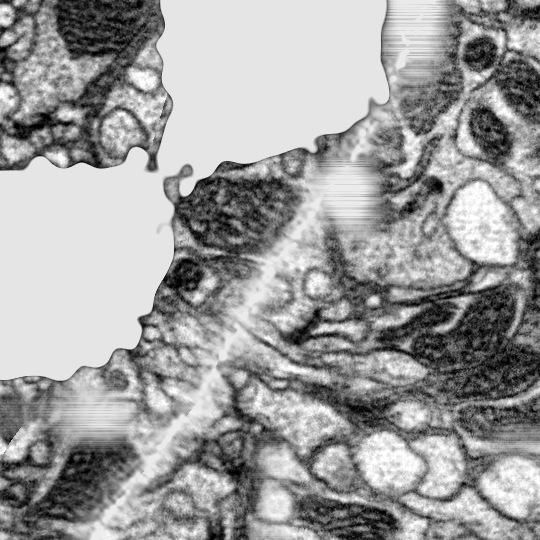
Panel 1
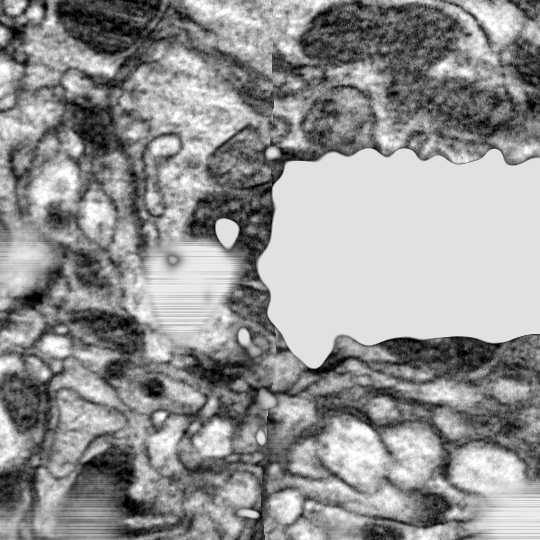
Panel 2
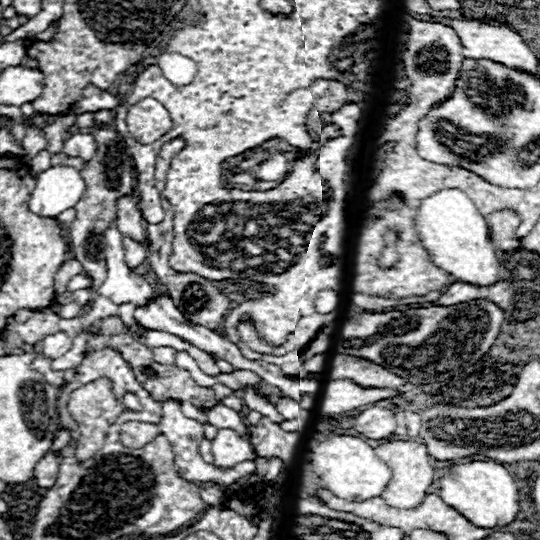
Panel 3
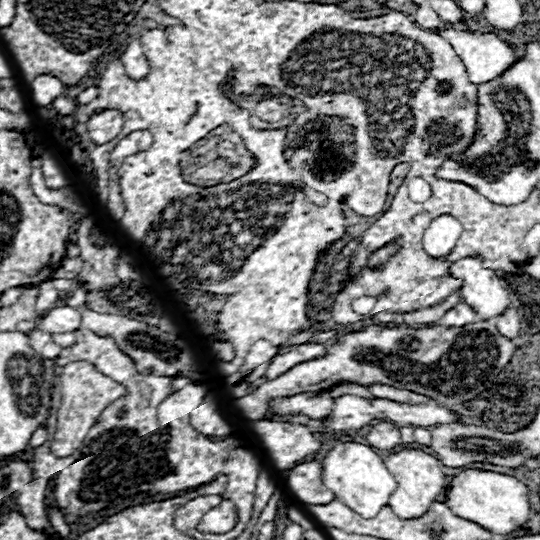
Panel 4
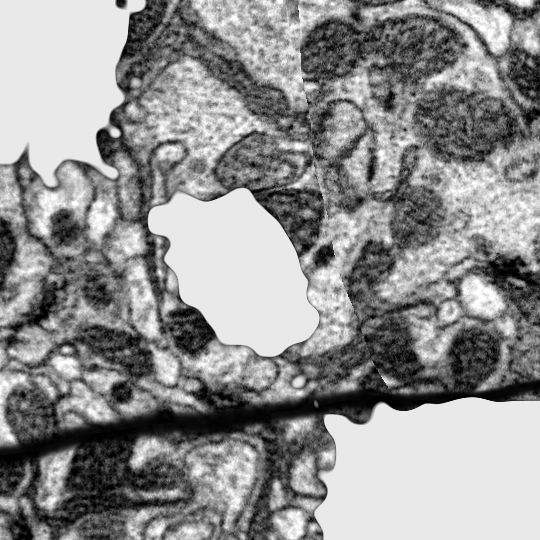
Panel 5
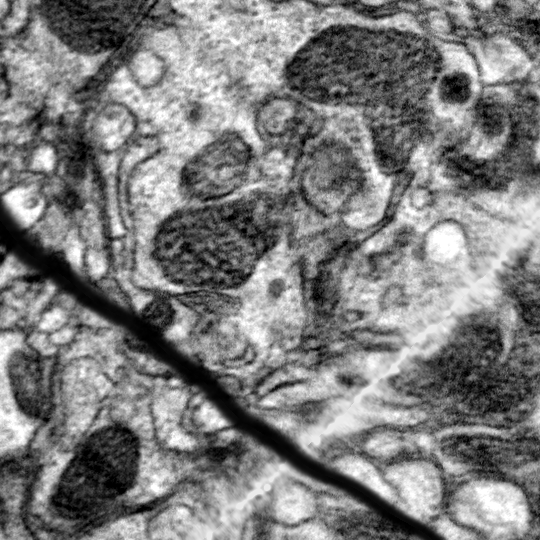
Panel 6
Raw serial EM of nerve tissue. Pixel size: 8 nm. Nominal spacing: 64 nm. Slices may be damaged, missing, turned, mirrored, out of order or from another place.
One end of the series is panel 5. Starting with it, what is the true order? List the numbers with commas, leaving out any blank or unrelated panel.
5, 2, 4, 6, 3, 1

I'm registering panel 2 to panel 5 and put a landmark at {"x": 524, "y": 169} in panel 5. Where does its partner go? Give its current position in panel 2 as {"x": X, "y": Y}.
{"x": 526, "y": 151}

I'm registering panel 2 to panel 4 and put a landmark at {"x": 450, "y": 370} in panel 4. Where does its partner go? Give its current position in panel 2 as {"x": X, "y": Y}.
{"x": 453, "y": 348}

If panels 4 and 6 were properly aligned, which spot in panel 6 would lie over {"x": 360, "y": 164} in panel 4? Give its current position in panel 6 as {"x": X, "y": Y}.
{"x": 362, "y": 171}

